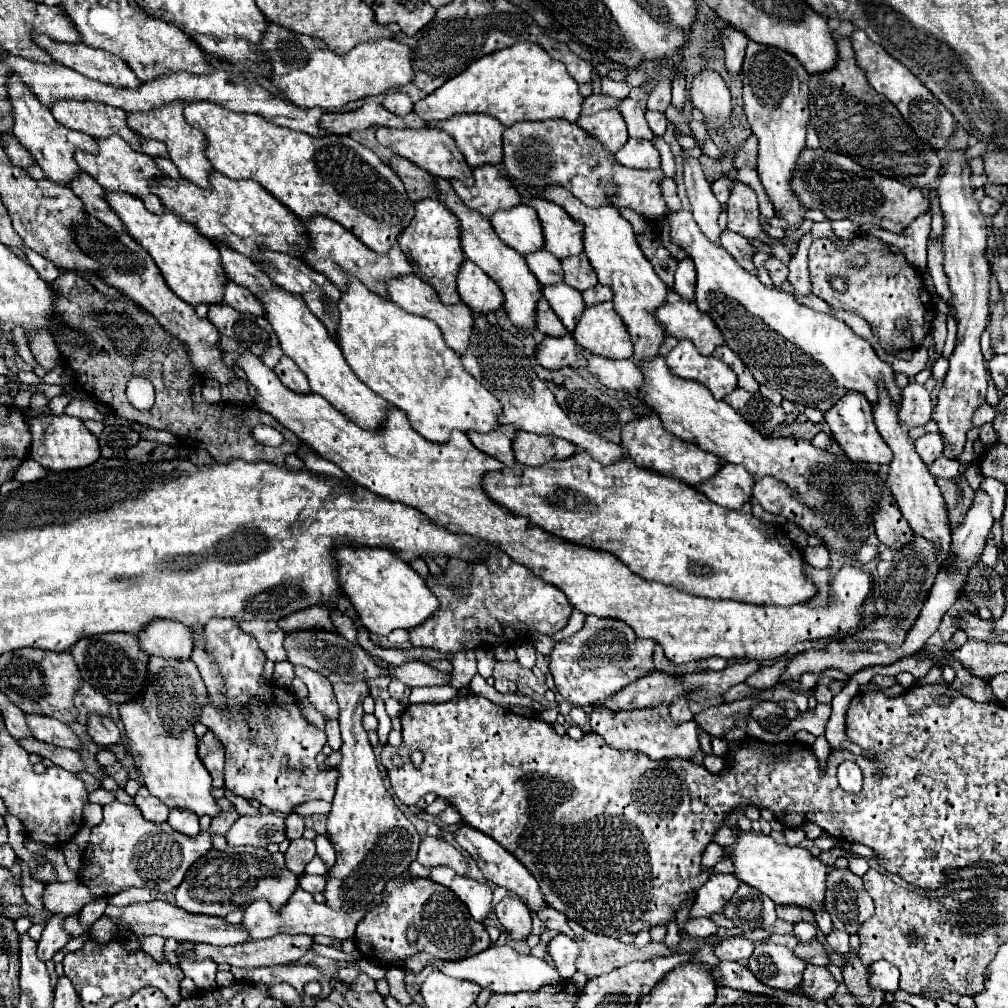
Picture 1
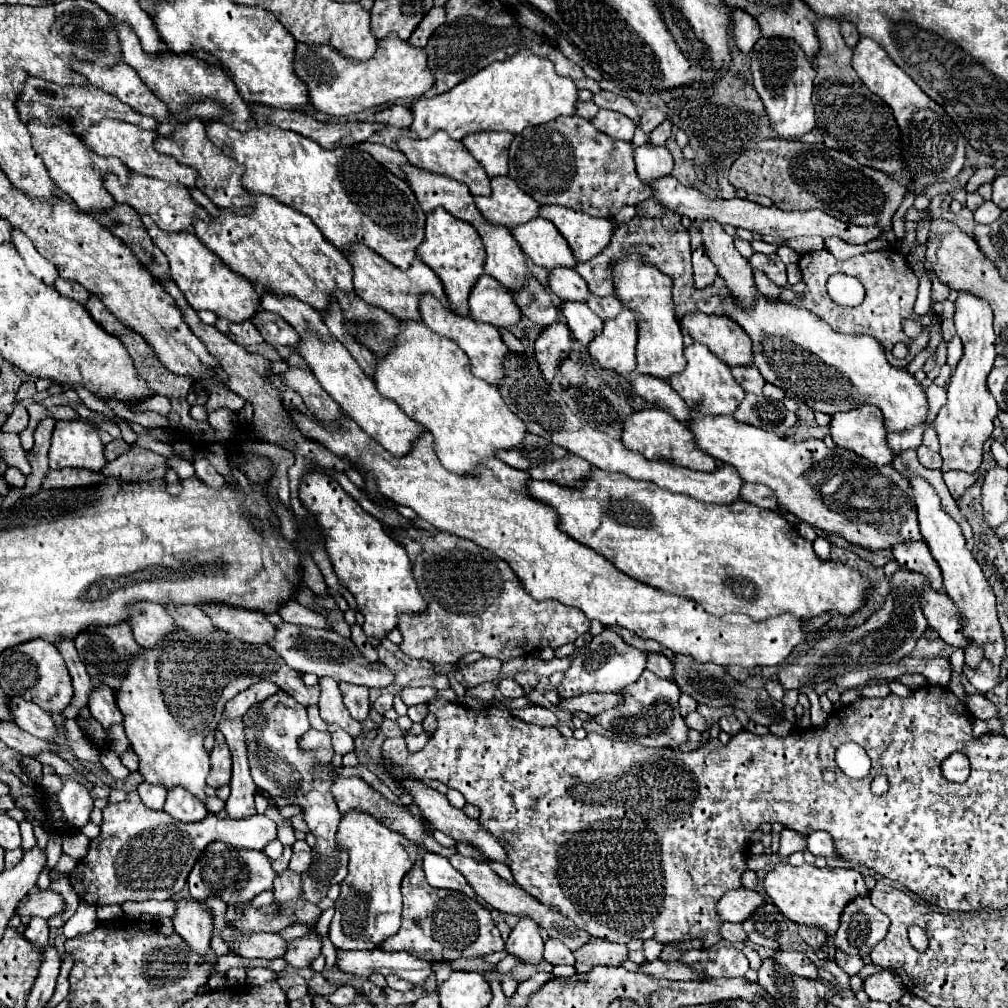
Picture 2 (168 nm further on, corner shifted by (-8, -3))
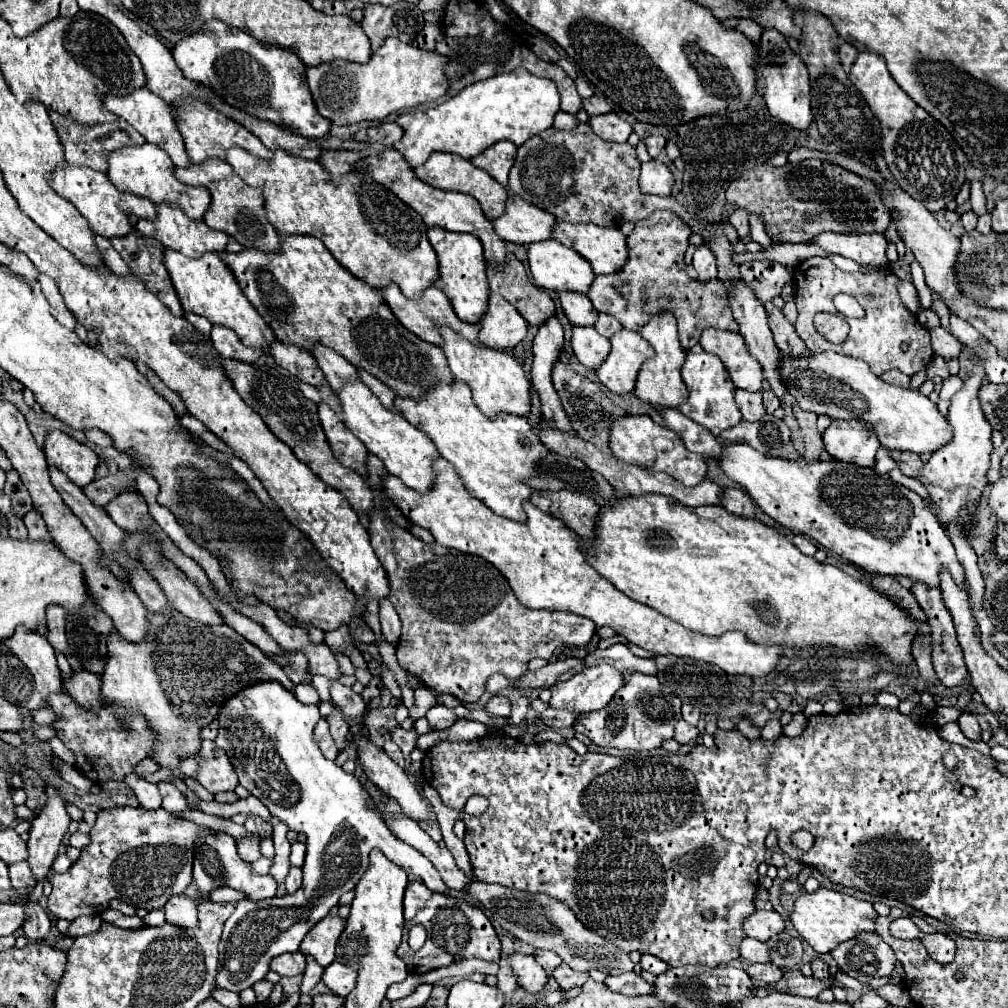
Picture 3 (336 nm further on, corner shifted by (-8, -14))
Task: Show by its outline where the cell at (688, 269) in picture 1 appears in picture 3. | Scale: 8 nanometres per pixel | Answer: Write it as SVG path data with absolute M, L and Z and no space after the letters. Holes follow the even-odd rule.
M699 246L693 254L693 268L699 274L701 282L707 282L709 278L717 276L717 266L715 266L715 256L707 246Z

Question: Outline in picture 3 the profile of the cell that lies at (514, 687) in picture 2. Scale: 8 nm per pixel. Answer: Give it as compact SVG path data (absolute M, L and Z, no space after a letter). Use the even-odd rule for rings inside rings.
M501 694L491 696L491 700L485 704L485 712L489 716L509 716L511 702L505 696L501 696Z

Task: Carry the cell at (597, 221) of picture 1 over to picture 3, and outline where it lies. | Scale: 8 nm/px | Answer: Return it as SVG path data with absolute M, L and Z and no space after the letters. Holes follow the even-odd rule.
M661 312L653 316L643 328L641 336L655 348L655 358L647 360L637 376L635 394L639 400L655 406L655 408L679 408L683 402L687 402L687 388L681 380L681 366L685 362L685 352L677 338L677 324L675 318L669 312Z

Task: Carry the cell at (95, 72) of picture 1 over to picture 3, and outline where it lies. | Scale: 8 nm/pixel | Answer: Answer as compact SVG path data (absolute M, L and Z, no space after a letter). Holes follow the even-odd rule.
M139 88L139 90L131 92L129 96L123 96L123 98L107 96L103 102L105 102L105 108L107 108L107 110L111 110L111 112L117 114L119 118L127 120L139 134L143 134L149 144L157 144L161 150L165 150L165 152L171 156L171 160L173 160L173 164L175 164L177 168L187 168L187 166L191 164L191 162L189 162L189 156L187 156L187 152L185 152L183 138L181 138L179 128L177 128L175 110L171 110L171 106L169 106L163 98L155 96L155 94L153 94L151 90L147 90L147 88Z

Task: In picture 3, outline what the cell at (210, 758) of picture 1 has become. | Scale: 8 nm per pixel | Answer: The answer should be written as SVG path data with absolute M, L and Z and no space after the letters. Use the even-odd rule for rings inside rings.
M203 740L201 748L197 752L199 770L195 774L195 780L207 788L211 794L223 792L223 790L235 790L237 786L237 774L223 750L215 748L213 740Z

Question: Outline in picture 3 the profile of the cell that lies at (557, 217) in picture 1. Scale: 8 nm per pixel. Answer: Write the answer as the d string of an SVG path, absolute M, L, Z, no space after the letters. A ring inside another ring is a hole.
M557 222L553 238L591 262L595 274L613 274L627 262L627 242L619 228Z

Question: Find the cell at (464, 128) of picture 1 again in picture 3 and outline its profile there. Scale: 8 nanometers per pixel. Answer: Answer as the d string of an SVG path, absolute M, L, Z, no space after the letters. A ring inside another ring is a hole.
M501 140L497 144L493 144L491 148L487 148L485 152L481 152L479 156L475 156L471 162L477 168L491 174L499 184L507 186L509 170L515 162L515 154L517 154L517 146L509 140Z

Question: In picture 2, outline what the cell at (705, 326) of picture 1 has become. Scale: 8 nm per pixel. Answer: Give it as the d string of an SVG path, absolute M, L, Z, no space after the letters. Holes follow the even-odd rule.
M687 313L679 323L695 341L707 345L725 365L751 365L751 339L729 317Z

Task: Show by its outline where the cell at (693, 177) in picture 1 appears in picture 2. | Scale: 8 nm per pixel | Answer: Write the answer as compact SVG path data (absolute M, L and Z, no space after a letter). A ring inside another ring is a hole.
M705 219L701 225L703 233L703 245L719 269L719 275L723 277L729 293L743 305L749 305L755 295L757 287L753 283L753 269L747 259L741 257L741 253L733 245L733 237L725 233L723 225L715 219Z

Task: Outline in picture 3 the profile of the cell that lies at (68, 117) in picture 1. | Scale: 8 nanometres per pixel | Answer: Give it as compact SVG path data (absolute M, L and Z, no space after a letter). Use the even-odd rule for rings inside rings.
M155 144L125 146L123 150L117 150L109 158L109 174L107 176L115 184L117 190L131 192L141 198L149 198L153 204L163 204L163 202L173 204L173 206L181 208L195 222L203 220L203 216L211 204L211 194L205 188L191 188L173 176L173 162L171 162L169 154L163 152Z

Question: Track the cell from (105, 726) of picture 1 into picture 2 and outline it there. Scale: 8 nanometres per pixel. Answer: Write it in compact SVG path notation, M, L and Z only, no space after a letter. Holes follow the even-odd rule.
M107 687L95 689L95 695L91 695L89 711L105 731L109 731L113 725L123 725L123 715L115 703L115 693L107 691Z

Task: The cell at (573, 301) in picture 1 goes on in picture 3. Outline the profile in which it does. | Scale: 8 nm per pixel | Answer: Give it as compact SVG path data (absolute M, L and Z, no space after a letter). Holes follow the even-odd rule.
M583 326L573 328L571 346L577 360L589 370L597 370L597 366L601 366L601 362L611 352L611 344L607 338L597 334L595 328L583 328Z

